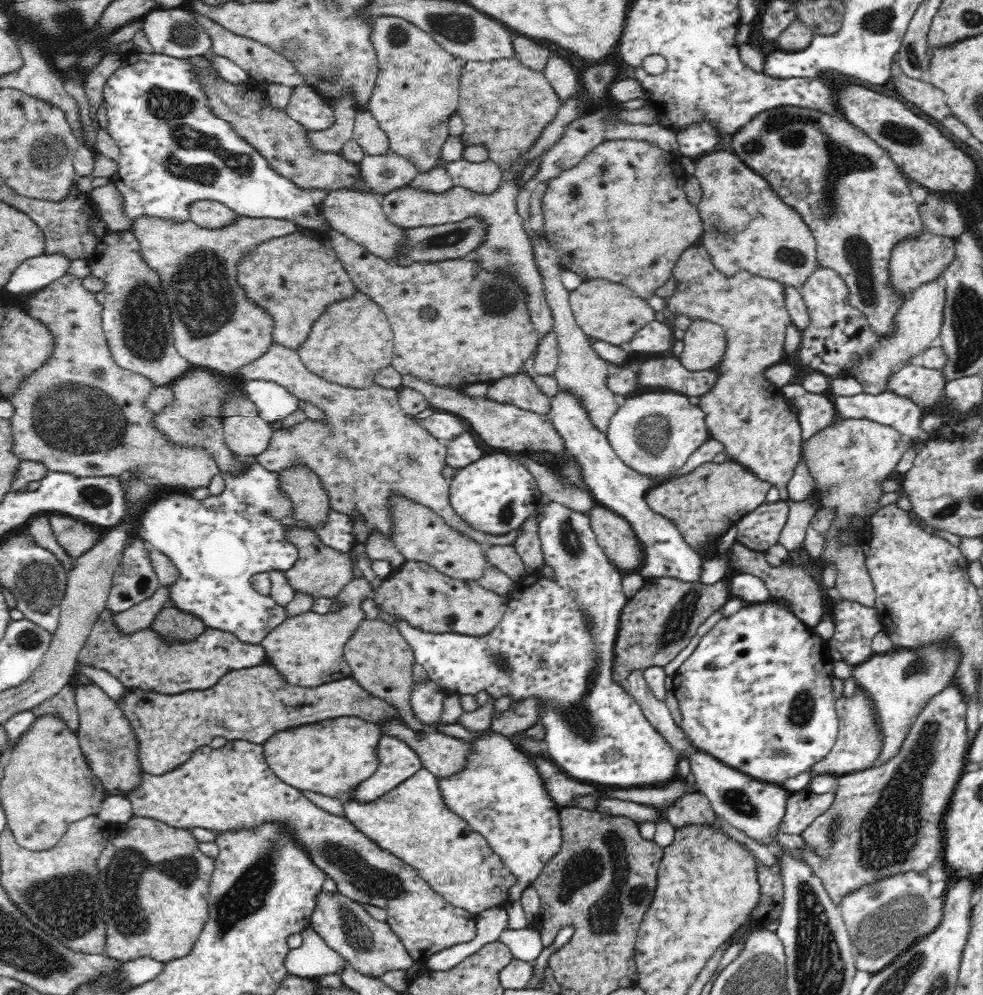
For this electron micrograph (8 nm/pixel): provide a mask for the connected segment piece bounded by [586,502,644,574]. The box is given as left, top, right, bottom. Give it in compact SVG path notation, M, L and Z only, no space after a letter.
M598 502L586 512L586 516L606 556L616 564L616 568L620 568L622 574L642 568L644 564L642 542L638 540L638 534L624 516L612 512L610 508Z

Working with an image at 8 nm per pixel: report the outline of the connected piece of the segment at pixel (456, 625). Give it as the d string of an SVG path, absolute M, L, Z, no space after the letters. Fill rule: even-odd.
M408 560L398 572L392 572L372 598L388 610L394 620L404 618L408 624L426 632L456 632L478 638L490 634L502 622L508 608L508 596L482 588L478 580L454 580L434 566L416 560Z

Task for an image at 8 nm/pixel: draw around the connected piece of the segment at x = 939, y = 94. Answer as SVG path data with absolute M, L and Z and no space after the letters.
M898 60L890 62L890 86L898 90L900 98L912 102L918 110L922 110L926 116L938 122L944 122L948 116L952 116L944 92L934 84L930 84L928 80L922 82L922 80L908 78L902 72Z

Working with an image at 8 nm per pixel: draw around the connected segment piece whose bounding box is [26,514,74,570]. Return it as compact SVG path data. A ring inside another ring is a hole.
M36 514L32 516L32 520L28 520L28 526L26 526L28 534L32 536L32 540L42 546L42 548L48 548L54 556L58 556L60 564L64 564L68 570L72 570L74 566L74 558L70 558L64 548L58 544L54 532L52 532L52 524L50 524L50 516L48 514Z

